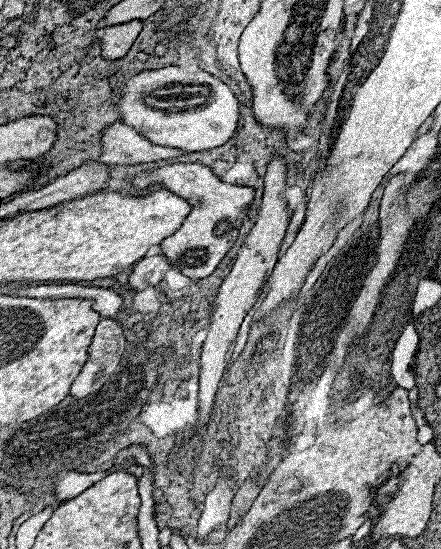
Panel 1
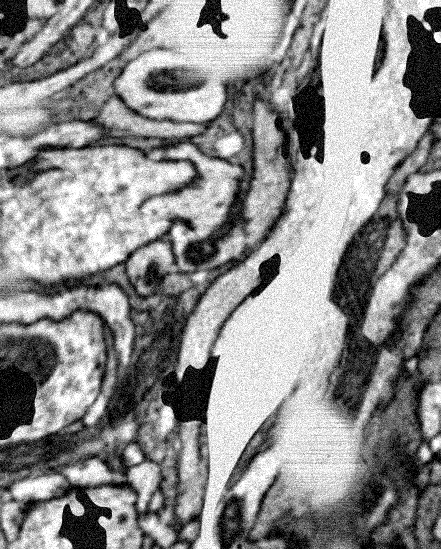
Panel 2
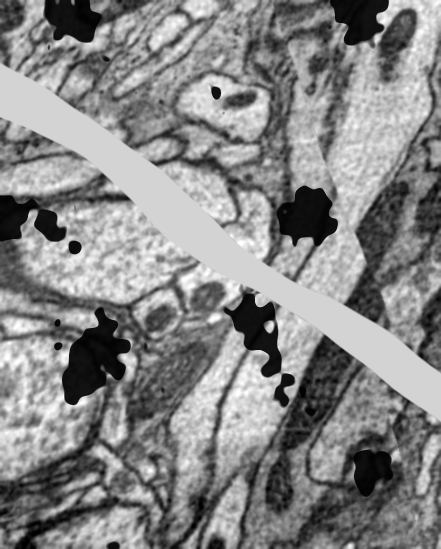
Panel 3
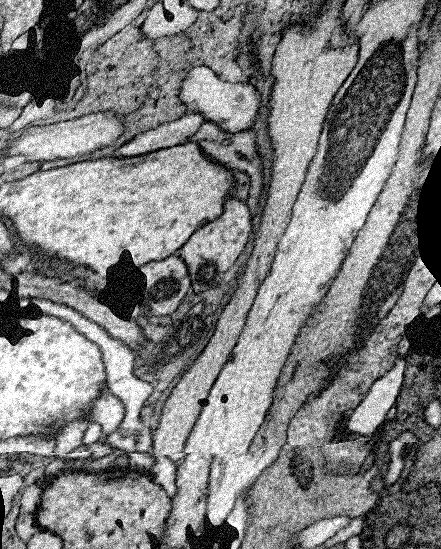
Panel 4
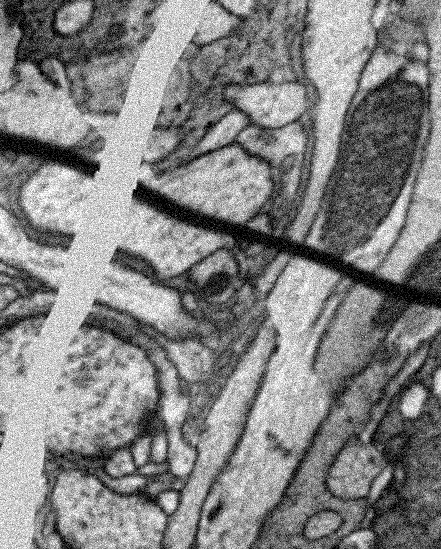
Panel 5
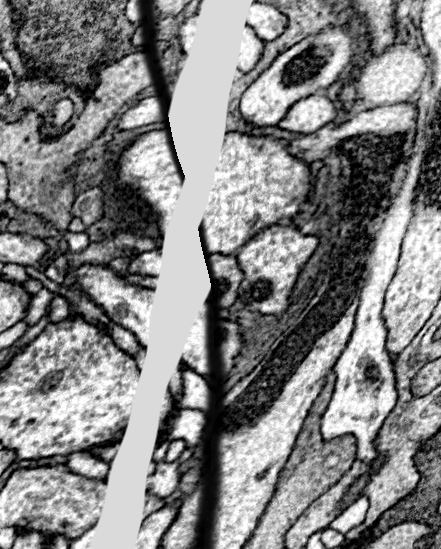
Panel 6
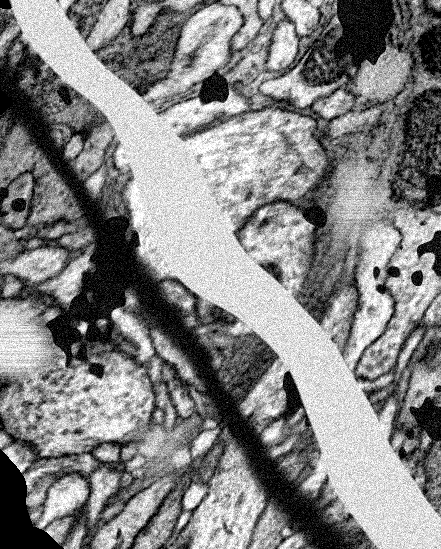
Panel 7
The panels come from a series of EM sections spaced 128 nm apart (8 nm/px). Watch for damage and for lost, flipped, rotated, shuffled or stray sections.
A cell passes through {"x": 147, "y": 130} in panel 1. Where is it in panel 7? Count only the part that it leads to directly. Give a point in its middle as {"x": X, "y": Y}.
{"x": 342, "y": 102}

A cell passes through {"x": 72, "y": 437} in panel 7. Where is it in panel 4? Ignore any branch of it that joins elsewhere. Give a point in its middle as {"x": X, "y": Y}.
{"x": 21, "y": 374}

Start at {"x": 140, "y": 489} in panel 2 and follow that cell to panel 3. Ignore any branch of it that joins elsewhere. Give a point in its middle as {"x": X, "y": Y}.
{"x": 135, "y": 459}

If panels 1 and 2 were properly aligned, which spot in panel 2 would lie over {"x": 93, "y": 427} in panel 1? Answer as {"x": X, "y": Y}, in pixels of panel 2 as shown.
{"x": 89, "y": 442}

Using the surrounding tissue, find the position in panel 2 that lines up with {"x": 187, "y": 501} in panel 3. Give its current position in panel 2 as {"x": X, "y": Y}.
{"x": 186, "y": 494}

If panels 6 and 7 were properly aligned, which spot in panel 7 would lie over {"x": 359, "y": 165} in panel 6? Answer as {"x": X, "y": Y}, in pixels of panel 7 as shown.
{"x": 353, "y": 147}

